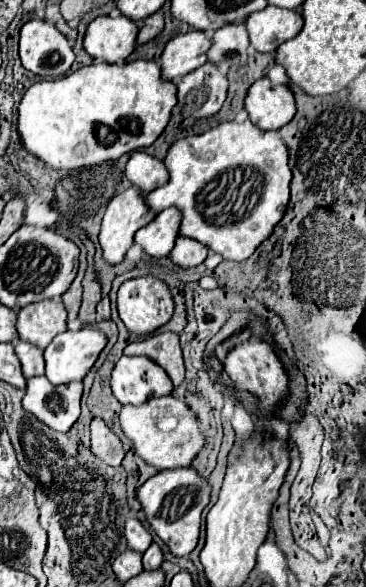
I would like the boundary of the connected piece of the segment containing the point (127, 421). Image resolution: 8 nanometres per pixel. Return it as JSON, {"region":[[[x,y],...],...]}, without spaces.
{"region":[[[174,396],[152,398],[142,406],[122,406],[120,428],[126,438],[132,440],[136,454],[156,470],[190,466],[192,458],[200,452],[204,444],[202,430],[194,414],[182,400],[176,400]]]}

